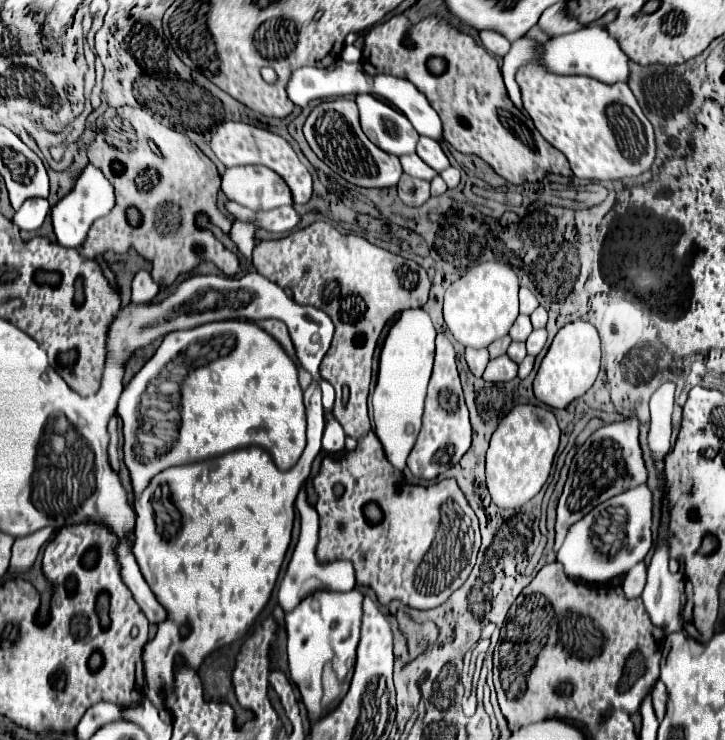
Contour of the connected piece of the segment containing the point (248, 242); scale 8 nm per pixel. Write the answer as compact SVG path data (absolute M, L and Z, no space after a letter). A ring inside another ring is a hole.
M234 223L232 225L232 241L245 259L252 259L252 247L254 247L254 231L256 227L250 223Z

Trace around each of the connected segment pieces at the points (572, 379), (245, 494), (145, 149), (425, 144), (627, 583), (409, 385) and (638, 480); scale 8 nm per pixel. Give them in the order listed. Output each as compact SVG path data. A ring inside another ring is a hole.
M588 321L568 323L556 333L546 357L540 363L540 369L534 379L534 395L538 401L562 409L592 387L598 369L600 369L600 339L596 327Z
M312 381L310 387L304 391L304 403L308 413L308 447L304 449L294 469L280 471L274 465L272 457L260 447L236 449L232 453L202 463L170 467L170 471L162 471L162 475L150 481L150 489L142 493L140 501L134 503L138 515L134 547L136 563L140 565L140 571L152 593L160 599L162 607L166 607L170 615L166 623L158 625L156 637L145 645L142 654L144 695L150 697L150 701L160 709L164 707L162 693L172 685L174 655L181 654L188 667L198 669L198 665L210 651L244 637L270 599L286 549L290 545L296 495L310 475L310 465L314 457L322 449L320 439L324 429L324 411L318 381ZM166 485L170 489L172 503L166 503ZM182 623L190 629L190 635L186 639L178 637L178 627Z
M108 107L102 115L102 139L106 139L106 165L98 163L96 167L100 167L114 185L116 207L110 215L94 221L86 241L78 247L80 255L96 259L108 249L114 253L126 253L134 247L152 263L152 279L166 287L172 285L180 273L192 271L204 261L212 261L224 275L232 277L240 273L240 259L236 253L228 251L208 227L198 223L198 215L206 215L216 227L232 225L230 219L216 207L216 193L220 189L216 165L184 133L164 127L142 109L124 107L122 117L118 109ZM148 141L158 147L156 155L152 155ZM114 161L124 165L122 173L112 169ZM128 207L136 207L140 211L142 223L138 227L128 223Z
M420 137L418 145L416 145L416 153L420 155L422 161L426 161L438 173L442 173L446 167L450 167L450 161L444 155L440 143L434 141L434 139L430 139L430 137Z
M638 563L638 567L632 567L632 571L622 579L622 591L626 599L638 599L642 595L642 589L646 585L646 565Z
M406 309L390 327L380 353L380 373L372 395L374 433L378 435L388 461L396 469L406 467L410 449L420 433L426 385L432 373L436 329L424 309Z
M630 415L624 421L614 421L614 423L600 427L576 451L570 471L568 471L568 481L564 485L564 493L562 493L562 497L558 501L558 509L556 509L554 551L560 549L570 523L582 519L582 515L586 515L586 511L592 511L598 503L648 481L648 469L646 469L646 463L642 457L638 433L640 433L640 421L636 415Z

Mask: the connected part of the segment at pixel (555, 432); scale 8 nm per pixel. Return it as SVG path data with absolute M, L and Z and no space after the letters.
M516 405L496 427L486 453L486 485L492 501L502 509L528 503L546 483L558 449L560 429L552 411L538 405Z

